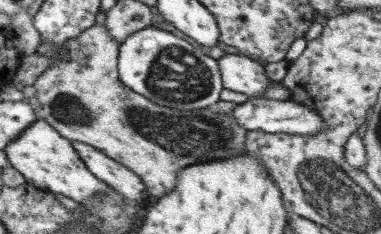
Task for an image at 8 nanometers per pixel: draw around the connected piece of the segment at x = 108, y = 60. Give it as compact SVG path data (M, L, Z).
M95 23L76 39L63 43L49 58L57 59L34 82L38 106L43 120L67 140L82 142L99 149L105 156L130 168L146 184L149 196L161 198L171 192L178 172L192 164L228 159L247 153L245 128L235 122L232 113L217 113L214 107L197 110L174 109L155 104L142 94L125 87L118 75L119 43L110 35L104 24Z

